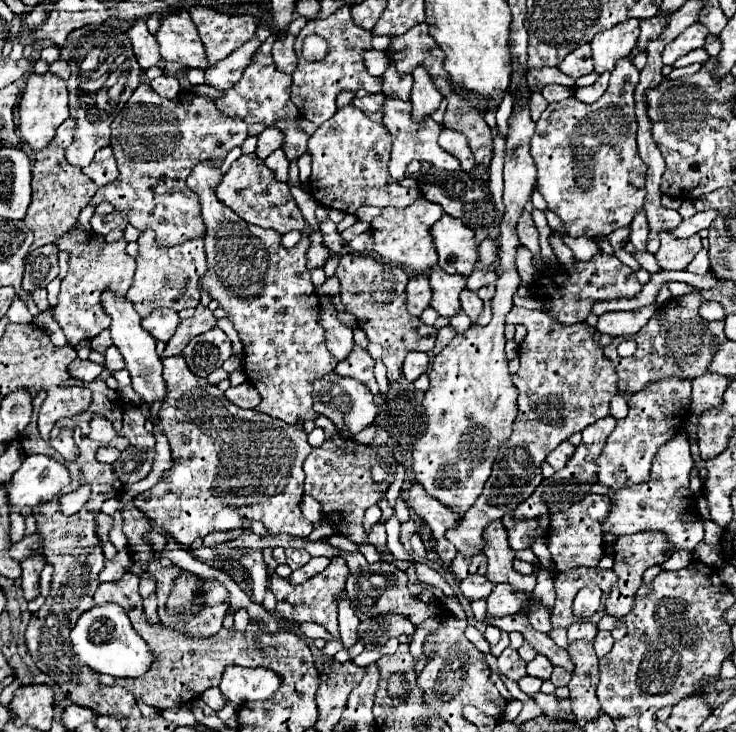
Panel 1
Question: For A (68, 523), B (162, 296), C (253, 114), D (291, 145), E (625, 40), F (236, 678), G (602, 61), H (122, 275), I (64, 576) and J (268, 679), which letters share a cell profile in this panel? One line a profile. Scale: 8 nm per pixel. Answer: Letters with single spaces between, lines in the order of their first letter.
A I
B
C D
E G
F J
H

